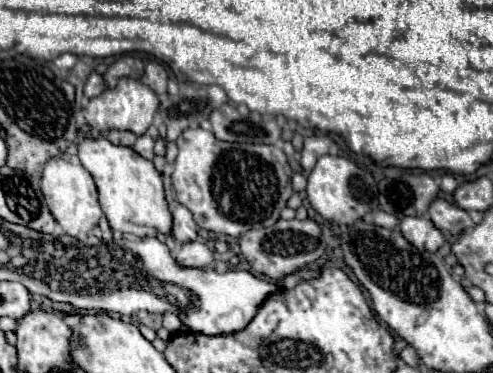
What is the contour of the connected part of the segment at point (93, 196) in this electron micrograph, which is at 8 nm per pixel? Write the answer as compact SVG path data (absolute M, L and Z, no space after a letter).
M50 158L50 162L46 162L42 172L42 192L52 216L70 236L90 232L102 218L98 188L94 184L94 178L82 164L72 164L64 158Z

